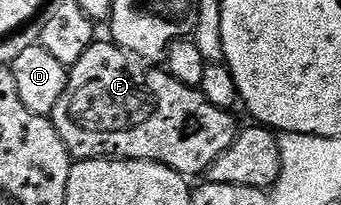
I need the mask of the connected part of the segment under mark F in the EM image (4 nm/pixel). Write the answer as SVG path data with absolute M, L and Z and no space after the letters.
M106 41L92 42L85 56L81 56L81 60L70 67L65 92L61 92L61 100L57 100L57 108L53 108L49 116L72 159L145 160L173 168L184 176L206 175L213 160L217 160L217 156L221 156L229 144L233 144L237 133L236 115L230 110L217 108L217 104L209 104L202 90L181 84L181 80L167 73L166 69L148 68L128 50L122 50L114 41Z

